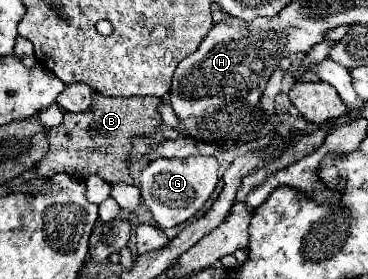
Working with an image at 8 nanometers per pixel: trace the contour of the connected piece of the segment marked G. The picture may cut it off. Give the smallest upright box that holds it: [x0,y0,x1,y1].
[140,157,218,227]

